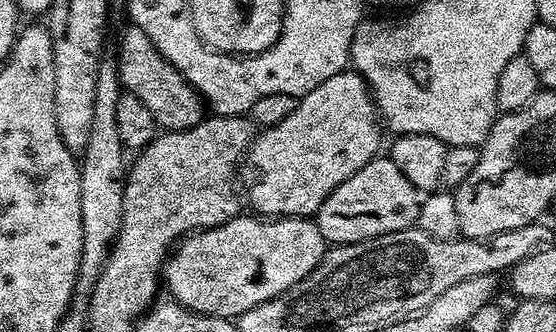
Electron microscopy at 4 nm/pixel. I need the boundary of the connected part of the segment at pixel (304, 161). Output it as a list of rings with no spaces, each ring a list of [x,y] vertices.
[[[351,68],[330,76],[330,80],[303,95],[286,120],[263,127],[253,137],[238,170],[247,205],[249,202],[257,215],[268,218],[315,215],[338,184],[381,153],[380,130],[382,126],[363,76]]]

